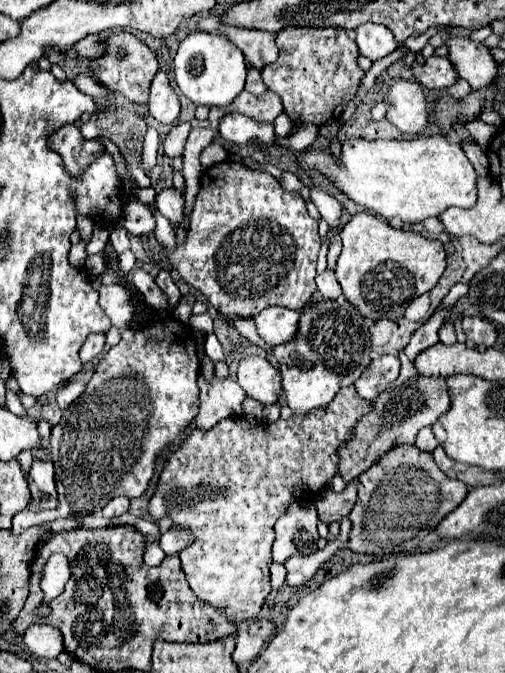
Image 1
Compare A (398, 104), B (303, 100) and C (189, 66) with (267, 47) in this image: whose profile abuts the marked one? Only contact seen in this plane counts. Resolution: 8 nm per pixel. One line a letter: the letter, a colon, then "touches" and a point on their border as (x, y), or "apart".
A: apart
B: touches (277, 55)
C: touches (236, 47)

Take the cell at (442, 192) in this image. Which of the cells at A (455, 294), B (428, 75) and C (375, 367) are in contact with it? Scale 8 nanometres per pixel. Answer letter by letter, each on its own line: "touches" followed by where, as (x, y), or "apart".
A: apart
B: apart
C: apart

